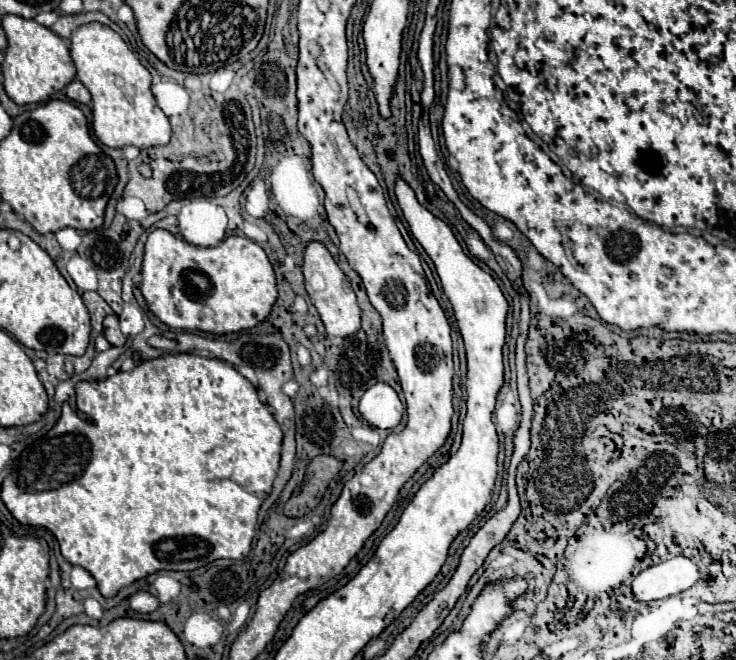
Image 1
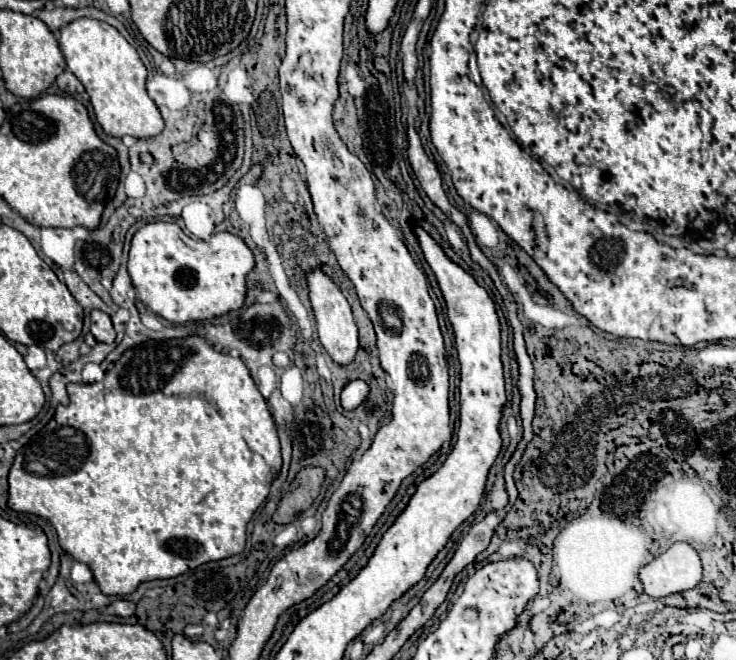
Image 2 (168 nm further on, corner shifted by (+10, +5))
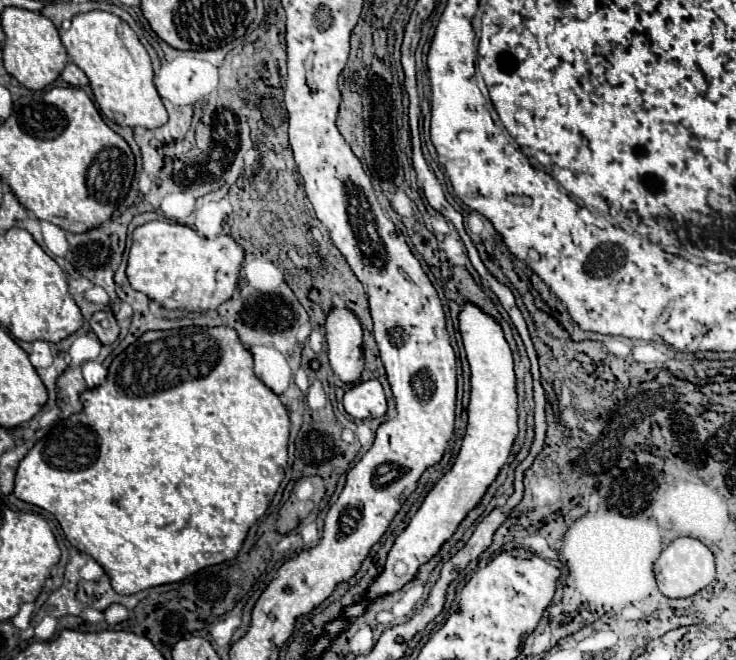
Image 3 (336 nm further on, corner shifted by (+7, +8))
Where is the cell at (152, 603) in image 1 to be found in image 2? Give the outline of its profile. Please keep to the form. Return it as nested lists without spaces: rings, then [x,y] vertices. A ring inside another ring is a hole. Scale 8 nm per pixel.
[[[116,599],[114,603],[112,603],[112,607],[114,607],[114,613],[118,615],[118,617],[130,617],[132,613],[134,613],[134,603],[132,601],[124,601],[124,599]]]

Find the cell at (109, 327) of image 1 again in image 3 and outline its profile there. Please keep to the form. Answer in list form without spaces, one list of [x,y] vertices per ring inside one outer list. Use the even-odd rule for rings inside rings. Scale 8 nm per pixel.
[[[95,312],[89,324],[97,334],[97,338],[101,340],[101,344],[113,344],[119,336],[119,326],[115,322],[113,312]]]

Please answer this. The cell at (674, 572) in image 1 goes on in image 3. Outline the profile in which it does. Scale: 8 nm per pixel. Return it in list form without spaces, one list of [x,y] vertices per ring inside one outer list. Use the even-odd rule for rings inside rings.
[[[677,538],[669,548],[661,552],[653,566],[653,572],[661,594],[665,594],[667,598],[687,598],[711,584],[711,580],[715,578],[715,562],[711,550],[703,542],[695,538]]]

